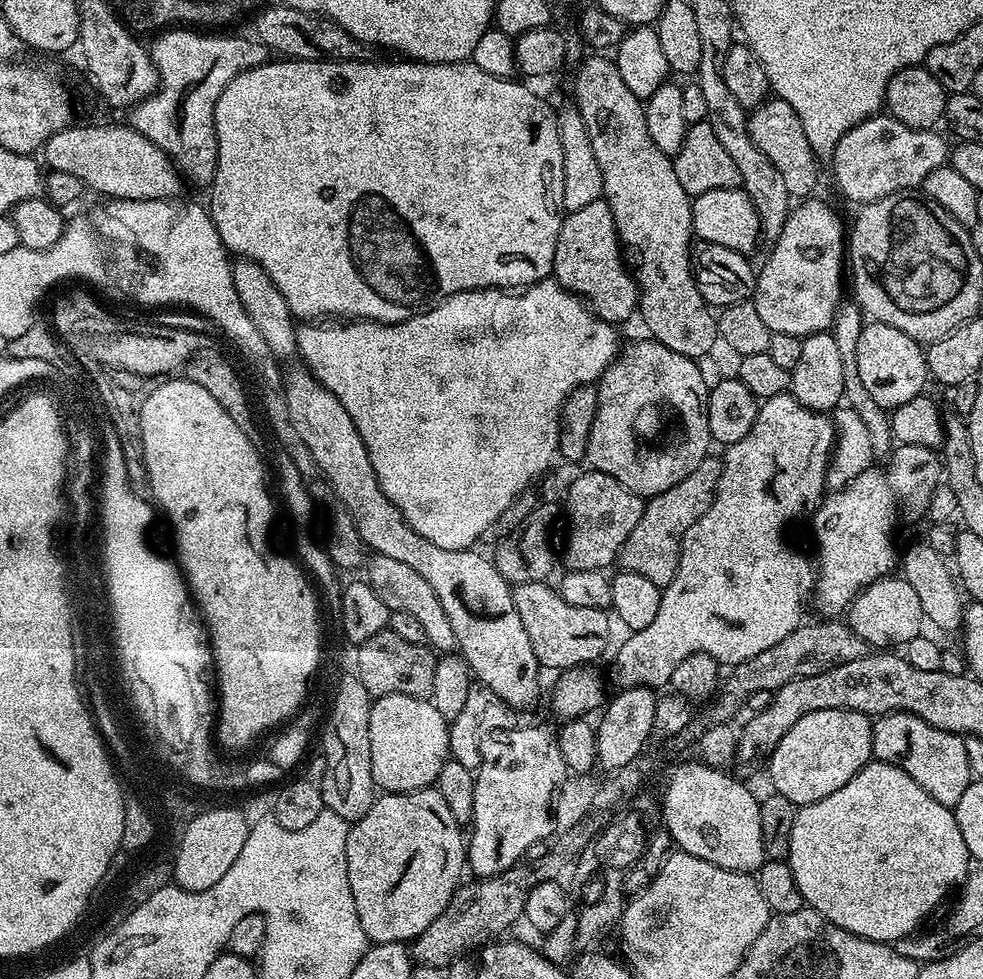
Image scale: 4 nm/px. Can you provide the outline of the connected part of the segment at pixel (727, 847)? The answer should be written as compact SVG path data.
M697 762L697 764L680 764L668 776L668 785L664 788L664 820L663 827L667 828L669 834L672 835L672 843L679 851L686 854L694 854L694 858L702 858L706 862L714 862L714 866L722 866L726 870L734 870L735 872L746 872L755 874L760 871L766 859L764 855L764 847L762 846L762 822L760 821L760 800L755 796L746 785L740 780L735 780L732 776L727 776L728 772L719 768Z

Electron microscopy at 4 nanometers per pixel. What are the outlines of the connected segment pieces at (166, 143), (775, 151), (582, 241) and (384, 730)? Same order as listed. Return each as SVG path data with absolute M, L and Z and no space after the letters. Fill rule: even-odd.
M176 26L164 30L150 44L152 61L160 75L156 91L131 109L131 127L136 128L158 150L162 150L180 170L181 177L211 185L216 177L216 123L214 110L222 90L251 68L268 63L270 50L259 40L248 36L207 36L204 30Z
M769 98L755 109L748 117L750 138L770 162L774 162L774 170L782 174L782 182L786 186L789 197L808 198L813 195L816 183L820 180L818 157L806 138L806 130L802 130L802 122L798 122L798 114L779 98ZM800 196L800 197L796 197Z
M607 200L590 202L590 206L582 206L582 210L569 212L561 219L558 242L554 246L552 276L567 292L590 302L599 320L621 326L637 315L640 290L635 275L622 259L620 236L616 233L614 214Z
M406 694L375 697L370 710L370 762L377 789L389 793L416 792L420 788L433 787L442 766L450 759L448 725L449 721L444 720L442 714L438 714L431 699Z

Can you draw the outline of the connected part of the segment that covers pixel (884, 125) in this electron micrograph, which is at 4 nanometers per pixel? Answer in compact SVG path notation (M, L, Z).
M877 114L875 116L868 117L867 120L863 120L858 126L854 126L846 134L842 134L842 138L838 143L836 143L835 150L832 151L830 157L830 163L832 163L832 176L836 179L836 184L840 187L840 192L848 200L853 200L856 206L863 206L869 204L870 202L878 202L882 198L886 198L890 194L895 192L907 192L909 190L916 190L921 187L926 178L926 174L930 174L930 170L935 168L943 168L949 163L950 160L950 144L947 144L942 137L939 136L939 131L933 130L931 128L911 128L906 126L902 122L898 122L892 116L887 114Z

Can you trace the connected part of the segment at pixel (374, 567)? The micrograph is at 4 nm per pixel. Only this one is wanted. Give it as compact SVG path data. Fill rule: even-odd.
M373 555L367 561L367 568L366 581L373 588L374 593L382 598L382 602L391 613L401 612L412 615L421 624L422 630L426 630L428 644L437 653L448 654L456 648L454 626L450 626L450 618L446 618L446 610L442 610L442 602L438 602L438 594L434 594L430 582L426 582L426 578L418 574L418 570L406 566L406 562L398 562L396 558L377 555Z

